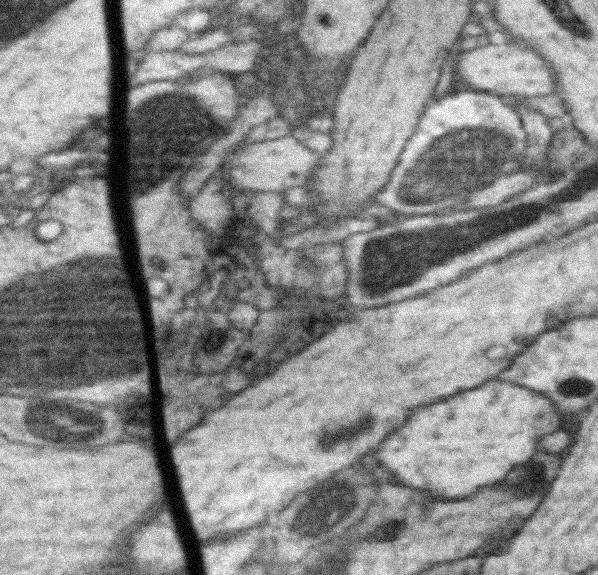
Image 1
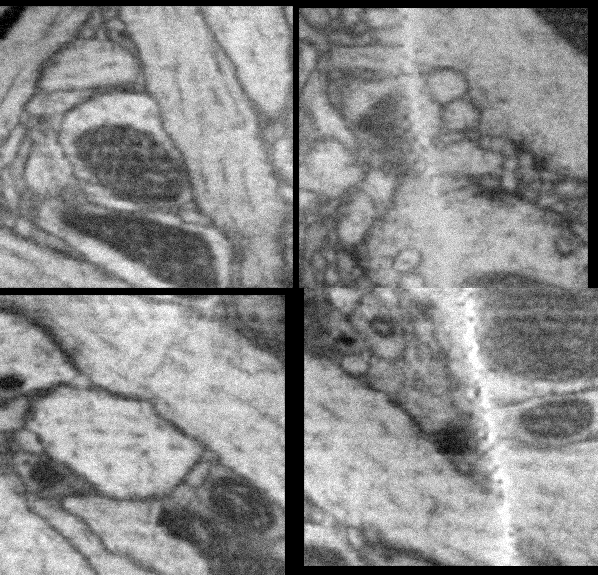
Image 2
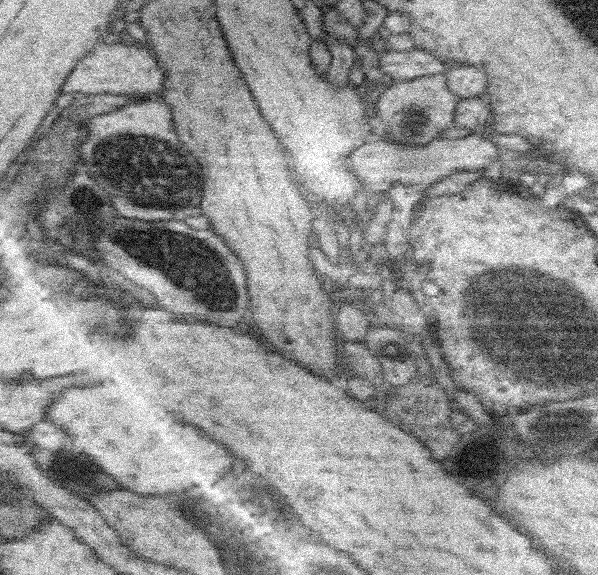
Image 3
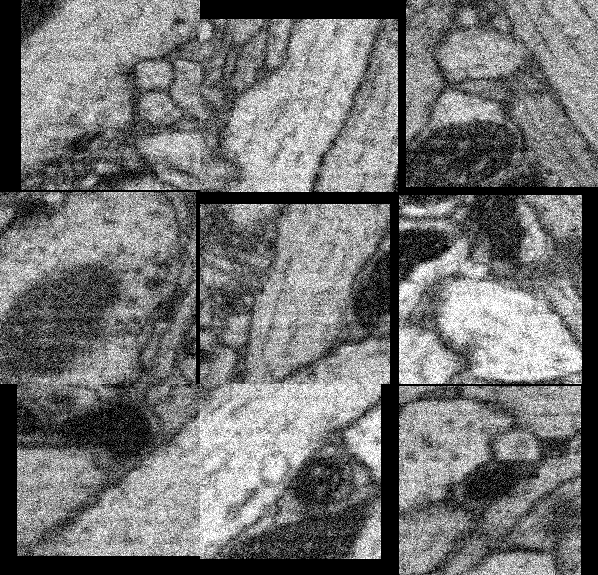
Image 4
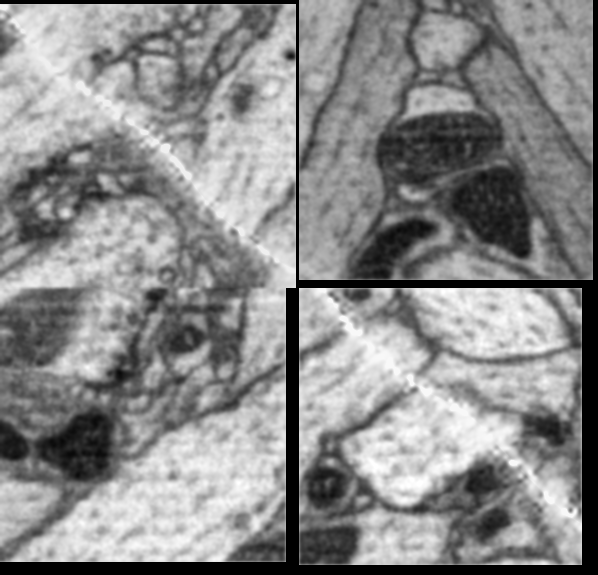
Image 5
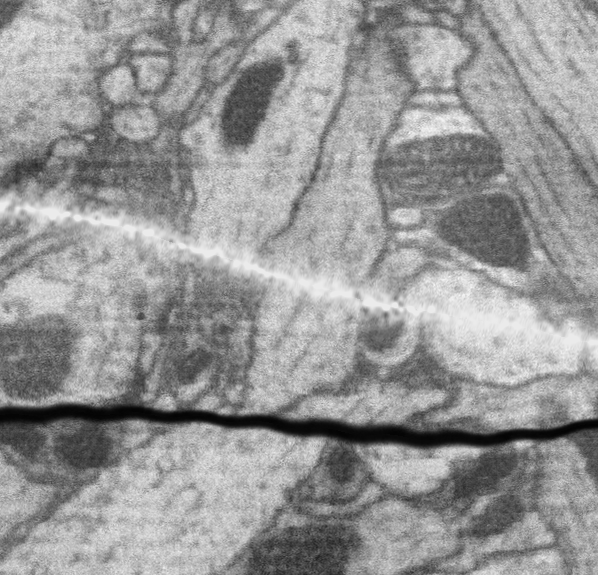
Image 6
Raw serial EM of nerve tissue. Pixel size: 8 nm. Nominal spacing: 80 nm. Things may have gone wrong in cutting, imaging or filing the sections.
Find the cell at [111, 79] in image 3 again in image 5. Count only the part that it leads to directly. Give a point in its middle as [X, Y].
[440, 40]

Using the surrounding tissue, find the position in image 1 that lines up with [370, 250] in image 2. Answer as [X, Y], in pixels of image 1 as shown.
[191, 251]

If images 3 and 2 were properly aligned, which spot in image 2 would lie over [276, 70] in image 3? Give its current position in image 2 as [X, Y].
[263, 62]

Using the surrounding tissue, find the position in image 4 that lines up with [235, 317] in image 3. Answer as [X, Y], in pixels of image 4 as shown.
[359, 321]

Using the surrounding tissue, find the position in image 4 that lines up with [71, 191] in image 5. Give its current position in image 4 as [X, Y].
[88, 179]

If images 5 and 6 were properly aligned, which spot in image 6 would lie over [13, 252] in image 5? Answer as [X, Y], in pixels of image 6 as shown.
[19, 254]

